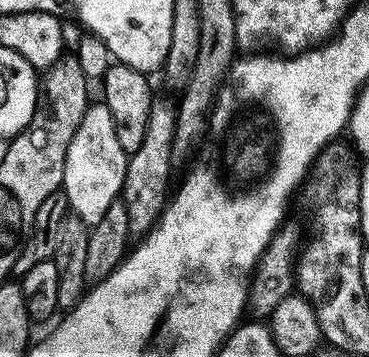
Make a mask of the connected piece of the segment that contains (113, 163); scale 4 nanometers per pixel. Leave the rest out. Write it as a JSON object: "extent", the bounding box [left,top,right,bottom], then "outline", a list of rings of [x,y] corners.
{"extent":[63,102,127,224],"outline":[[[104,102],[90,103],[83,114],[83,122],[79,122],[79,130],[75,130],[75,138],[71,138],[63,174],[64,194],[69,200],[72,215],[82,224],[97,224],[99,218],[107,214],[107,206],[122,195],[126,161],[127,153],[123,146],[119,146],[115,122],[111,122],[111,110],[107,110]]]}

